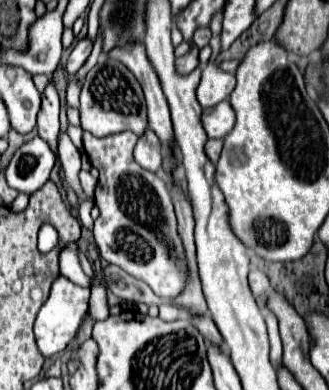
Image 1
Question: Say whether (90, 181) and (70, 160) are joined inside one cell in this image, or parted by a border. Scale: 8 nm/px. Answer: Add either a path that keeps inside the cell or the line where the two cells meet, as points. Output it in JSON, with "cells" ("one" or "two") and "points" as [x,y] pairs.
{"cells":"two","points":[[82,169],[79,172],[79,180],[81,186],[83,187],[83,191],[85,195],[88,196],[88,198]]}

